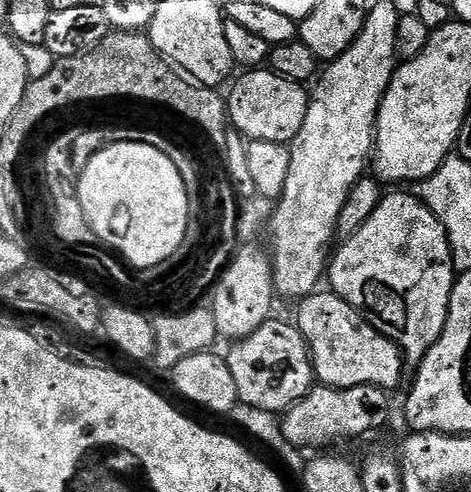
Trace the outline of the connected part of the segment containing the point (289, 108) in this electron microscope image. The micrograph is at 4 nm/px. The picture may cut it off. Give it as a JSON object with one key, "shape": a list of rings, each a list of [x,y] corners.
{"shape":[[[247,70],[242,75],[239,81],[236,79],[230,85],[231,96],[226,97],[230,127],[248,141],[290,145],[297,134],[301,134],[301,126],[305,126],[308,89],[270,70]]]}

